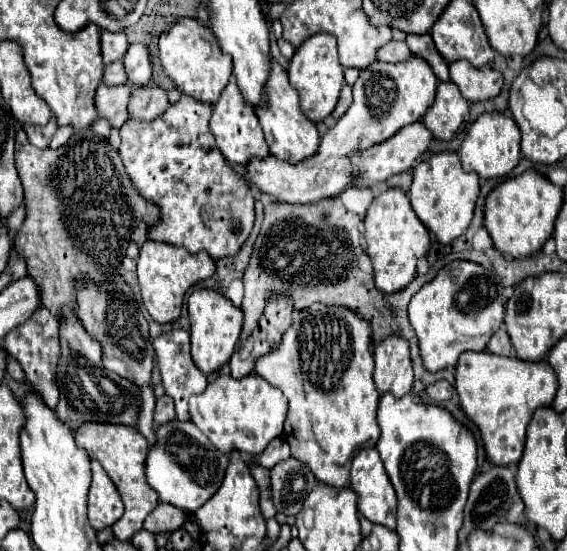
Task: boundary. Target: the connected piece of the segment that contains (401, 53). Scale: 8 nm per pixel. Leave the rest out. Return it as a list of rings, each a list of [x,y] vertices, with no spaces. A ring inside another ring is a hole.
[[[389,41],[387,45],[383,45],[383,49],[379,49],[377,53],[377,59],[379,61],[403,61],[403,59],[409,59],[411,57],[411,51],[407,49],[405,41]]]

